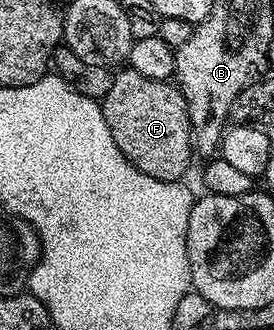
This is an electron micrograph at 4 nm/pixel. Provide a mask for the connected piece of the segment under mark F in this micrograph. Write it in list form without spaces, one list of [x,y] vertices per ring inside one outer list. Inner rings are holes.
[[[122,67],[111,76],[110,86],[100,104],[104,123],[108,123],[116,147],[120,147],[123,155],[141,173],[161,181],[182,181],[185,178],[192,154],[192,130],[190,112],[177,84],[144,79],[140,71]]]

